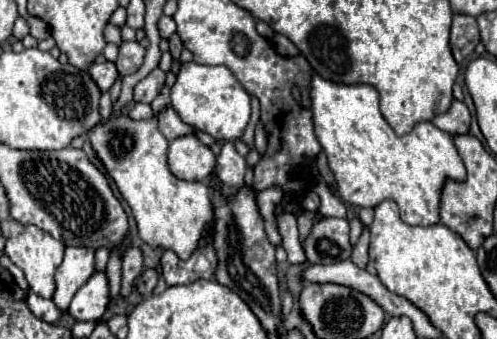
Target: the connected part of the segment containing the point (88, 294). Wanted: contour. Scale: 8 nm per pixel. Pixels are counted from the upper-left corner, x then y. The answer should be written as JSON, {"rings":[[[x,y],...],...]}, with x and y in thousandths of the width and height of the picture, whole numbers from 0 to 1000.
{"rings":[[[189,802],[177,832],[153,861],[137,926],[153,944],[201,944],[221,891],[221,844],[213,802]]]}

